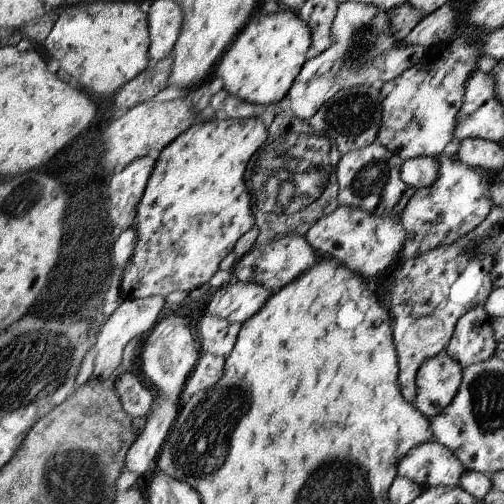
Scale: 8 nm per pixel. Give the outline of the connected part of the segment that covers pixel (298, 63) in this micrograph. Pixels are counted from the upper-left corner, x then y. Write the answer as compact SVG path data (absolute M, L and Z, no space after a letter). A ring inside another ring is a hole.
M280 7L274 14L260 14L260 18L252 18L252 24L244 28L244 34L240 40L232 42L224 51L219 66L216 67L217 84L225 87L230 95L237 96L243 101L260 105L261 107L272 106L286 100L296 78L303 70L302 64L307 62L306 53L311 45L310 27L304 24L294 11Z

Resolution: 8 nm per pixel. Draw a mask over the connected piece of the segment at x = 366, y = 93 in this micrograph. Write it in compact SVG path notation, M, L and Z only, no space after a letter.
M360 85L344 89L332 96L308 123L318 134L324 134L329 139L335 140L338 155L341 156L376 141L382 117L381 92L374 87Z

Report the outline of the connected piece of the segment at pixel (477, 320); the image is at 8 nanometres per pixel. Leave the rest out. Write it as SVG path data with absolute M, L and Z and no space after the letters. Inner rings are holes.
M478 304L458 319L445 351L458 361L462 368L495 356L497 342L491 327L492 319L484 304Z

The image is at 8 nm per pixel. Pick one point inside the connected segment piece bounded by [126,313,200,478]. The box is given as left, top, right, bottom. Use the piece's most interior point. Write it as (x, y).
(169, 355)

